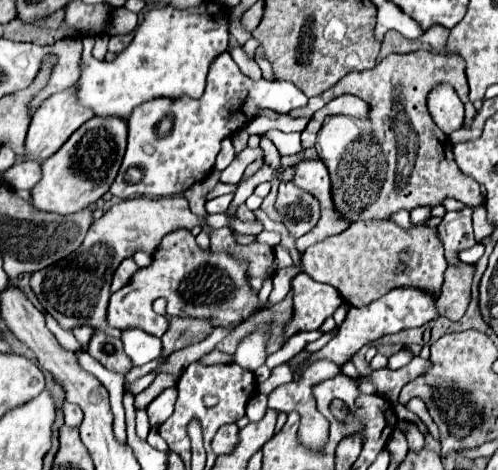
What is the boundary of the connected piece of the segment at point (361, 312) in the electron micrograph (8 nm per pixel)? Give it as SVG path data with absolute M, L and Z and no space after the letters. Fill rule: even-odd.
M400 287L400 289L392 289L390 293L386 293L384 297L380 297L378 301L372 301L370 305L366 307L358 307L358 309L350 309L350 313L346 315L344 323L340 325L340 331L338 335L328 341L320 351L312 353L300 367L298 367L298 373L306 371L306 367L310 367L314 361L318 359L328 359L328 361L334 361L338 367L348 361L356 351L360 351L364 345L376 341L378 337L384 337L388 333L398 333L402 329L410 329L410 327L420 327L422 323L430 321L438 317L438 309L436 309L436 303L434 303L434 297L424 293L424 291L418 291L418 289L406 289L406 287Z

